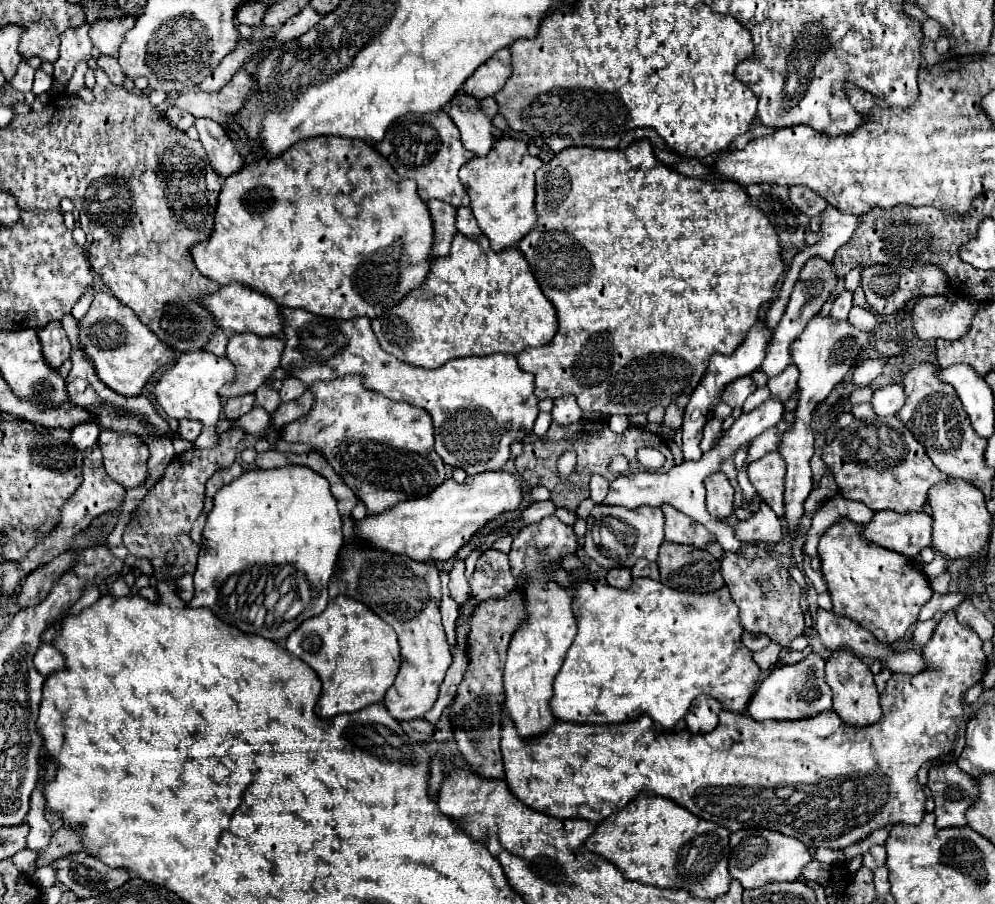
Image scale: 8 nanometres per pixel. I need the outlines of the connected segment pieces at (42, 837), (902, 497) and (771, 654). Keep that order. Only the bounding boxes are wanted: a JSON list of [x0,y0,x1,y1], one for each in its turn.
[[26,783,52,851],[822,417,948,511],[752,643,780,671]]

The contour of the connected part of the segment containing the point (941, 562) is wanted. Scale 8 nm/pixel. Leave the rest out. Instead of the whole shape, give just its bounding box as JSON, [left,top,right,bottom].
[924,555,948,579]

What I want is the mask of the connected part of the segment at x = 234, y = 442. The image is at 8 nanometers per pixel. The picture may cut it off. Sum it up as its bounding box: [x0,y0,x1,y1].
[123,429,244,579]

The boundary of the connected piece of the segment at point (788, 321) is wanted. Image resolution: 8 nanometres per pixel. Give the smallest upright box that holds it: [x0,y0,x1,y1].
[760,257,838,378]

